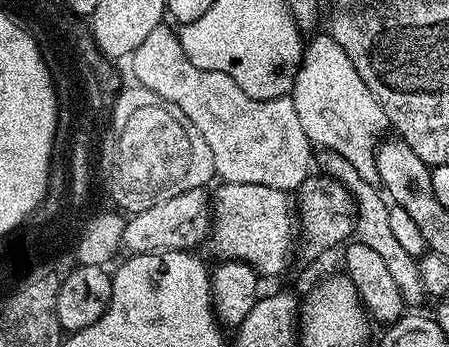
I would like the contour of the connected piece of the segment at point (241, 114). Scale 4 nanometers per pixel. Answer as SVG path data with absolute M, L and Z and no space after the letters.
M161 23L130 54L132 73L140 80L137 82L168 102L206 139L221 182L258 183L285 191L299 189L310 175L314 146L302 131L291 96L259 101L246 95L230 75L194 64L182 51L177 30L172 29Z

